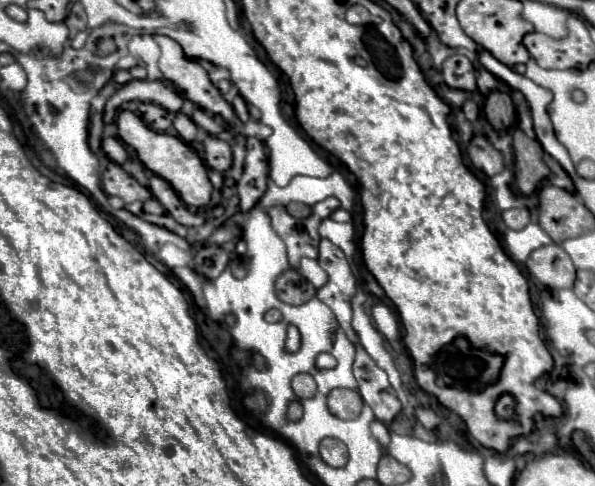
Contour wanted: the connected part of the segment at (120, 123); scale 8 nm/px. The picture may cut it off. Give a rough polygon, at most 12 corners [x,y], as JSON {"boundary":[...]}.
{"boundary":[[122,111],[118,137],[186,205],[210,201],[212,183],[188,145]]}

